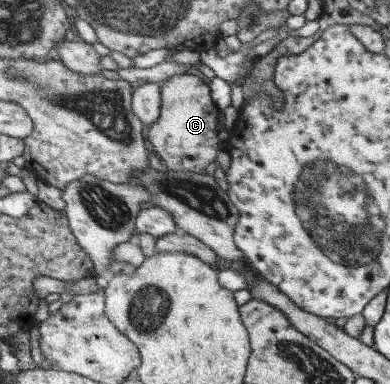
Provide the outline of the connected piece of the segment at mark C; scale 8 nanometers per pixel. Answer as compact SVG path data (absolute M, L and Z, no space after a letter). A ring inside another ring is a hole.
M192 74L170 77L161 85L161 115L158 122L148 127L147 138L152 150L168 169L204 172L220 154L220 138L216 135L222 110L214 102L211 86L205 78Z

